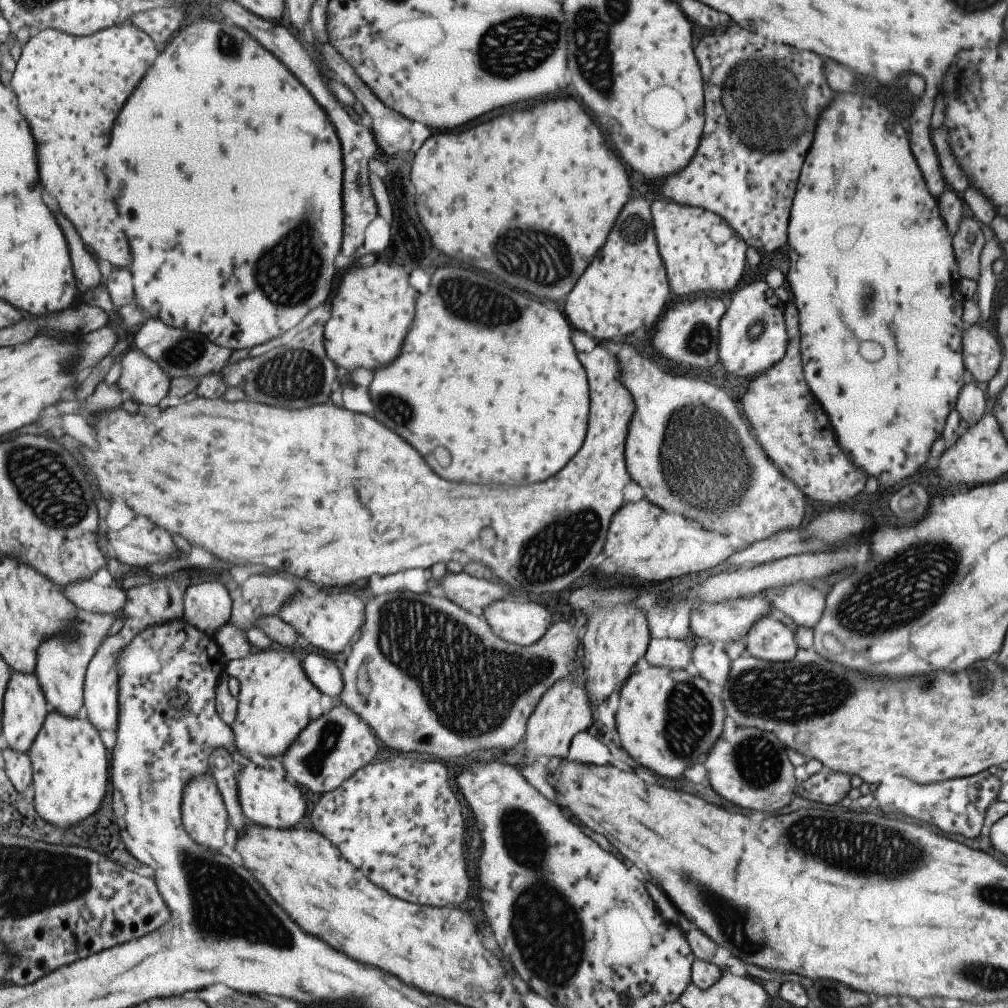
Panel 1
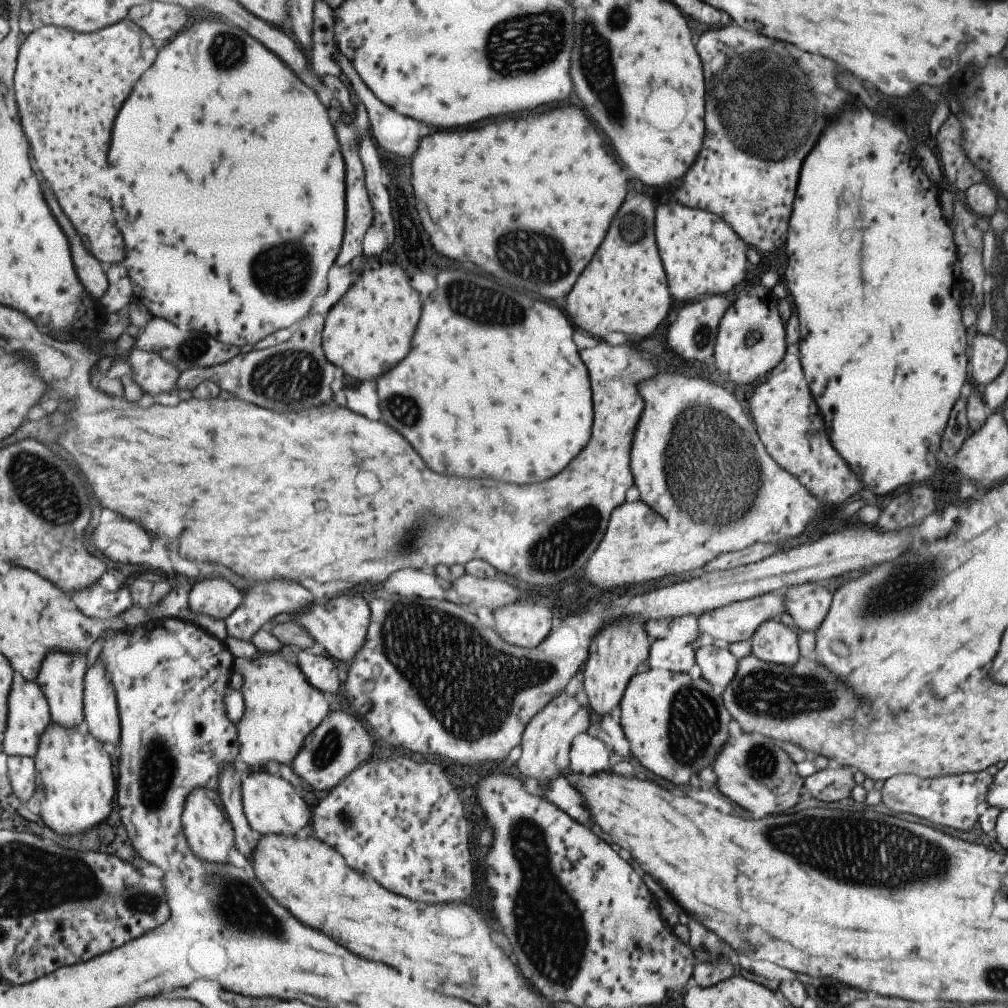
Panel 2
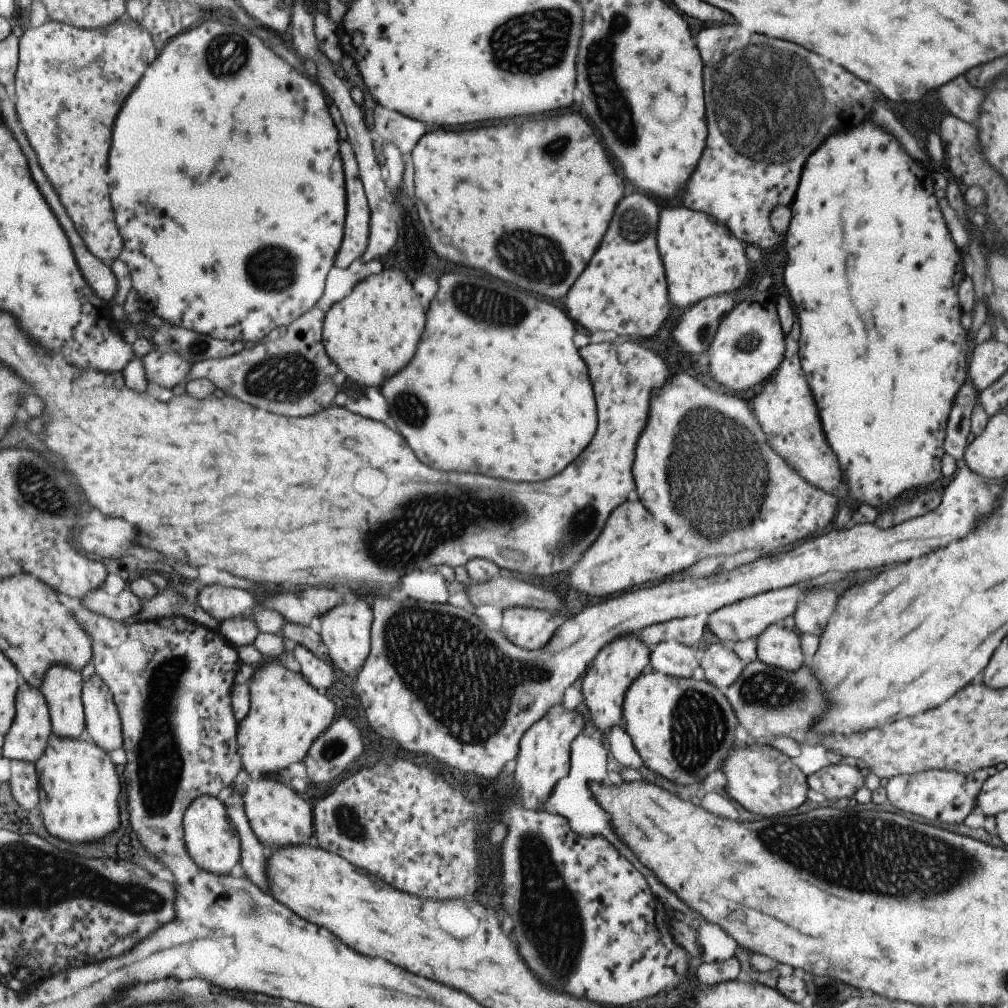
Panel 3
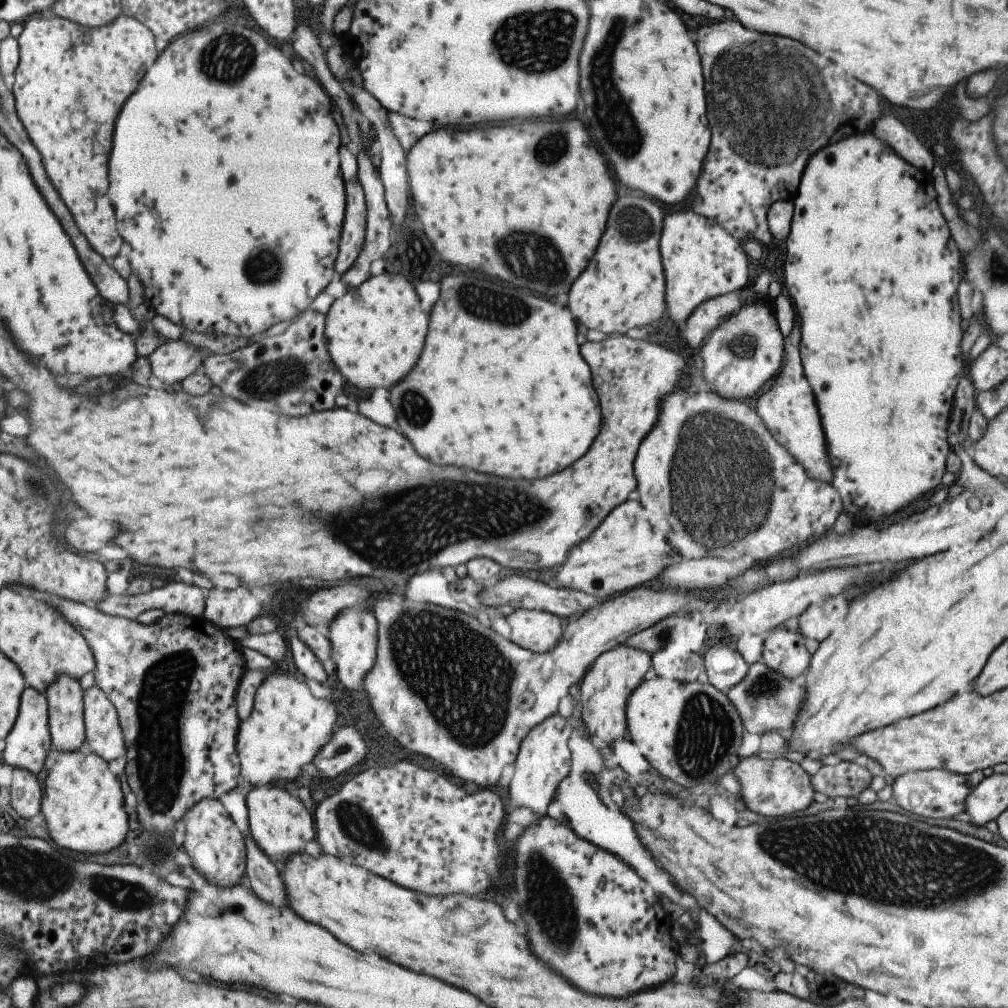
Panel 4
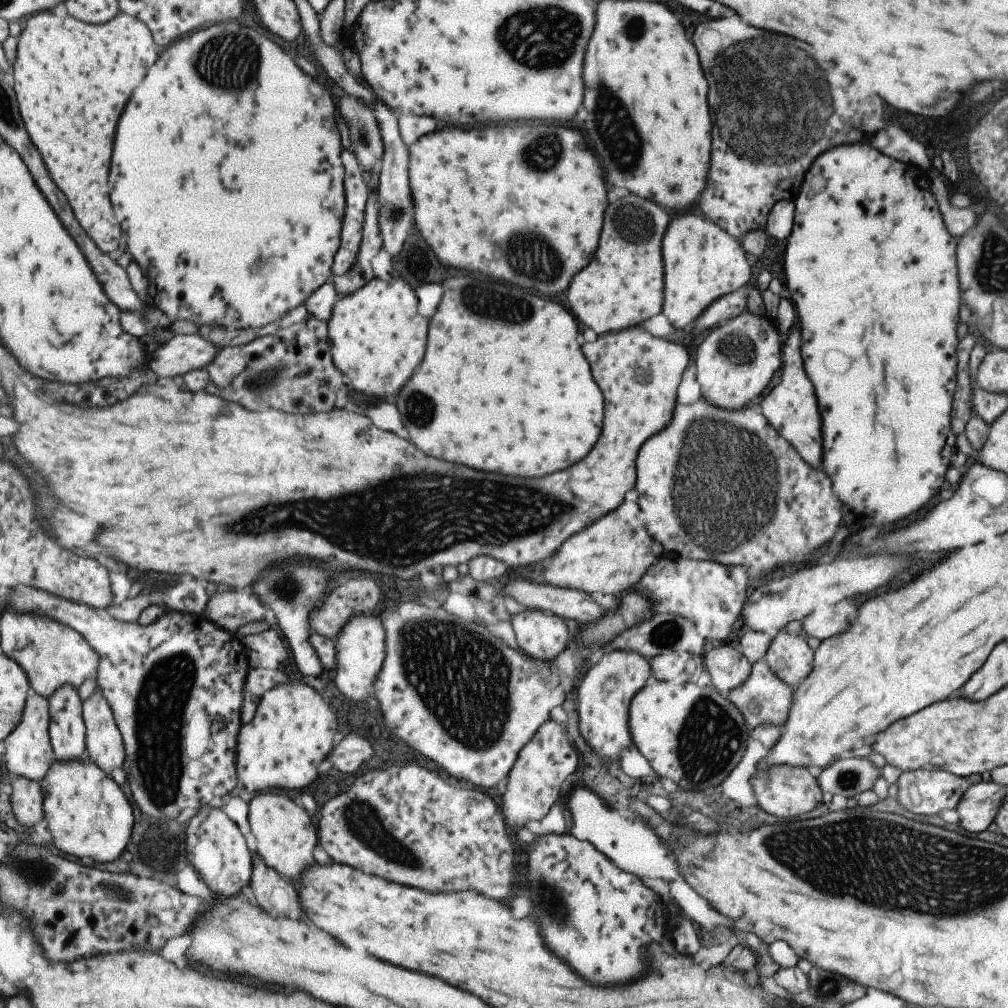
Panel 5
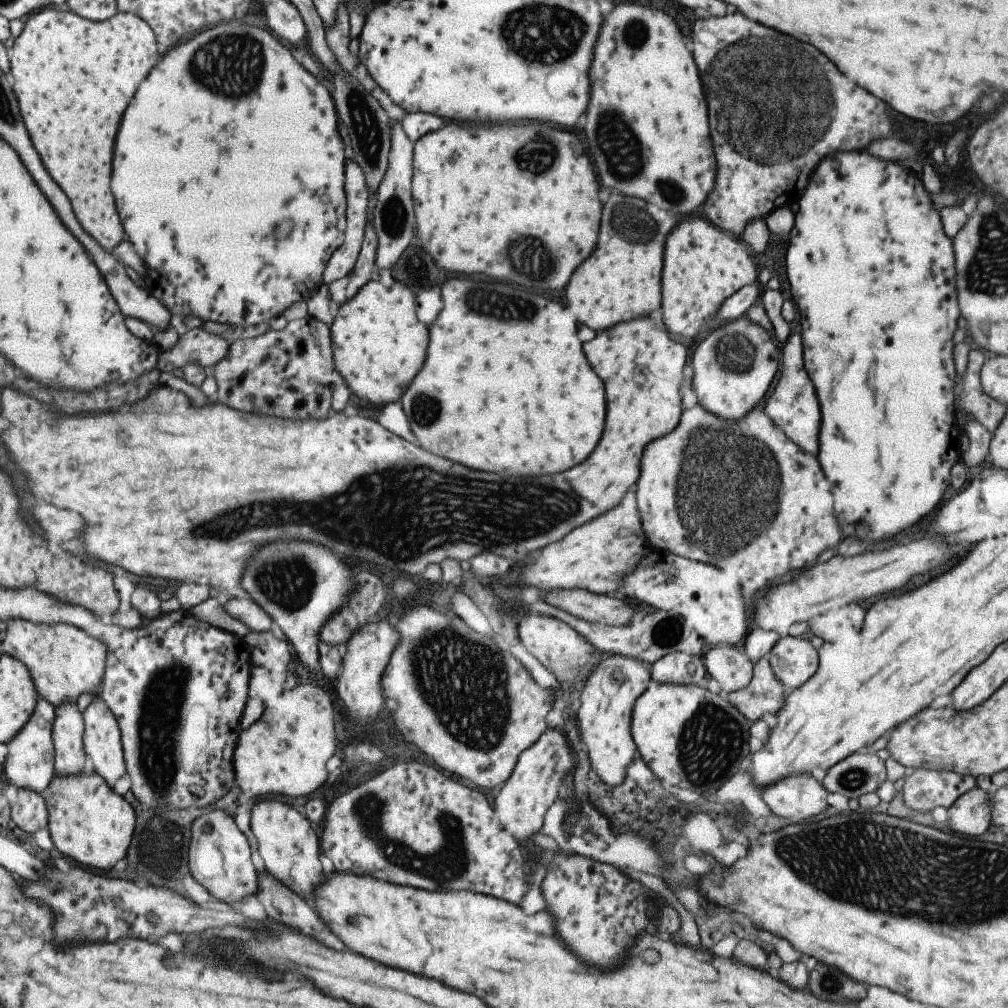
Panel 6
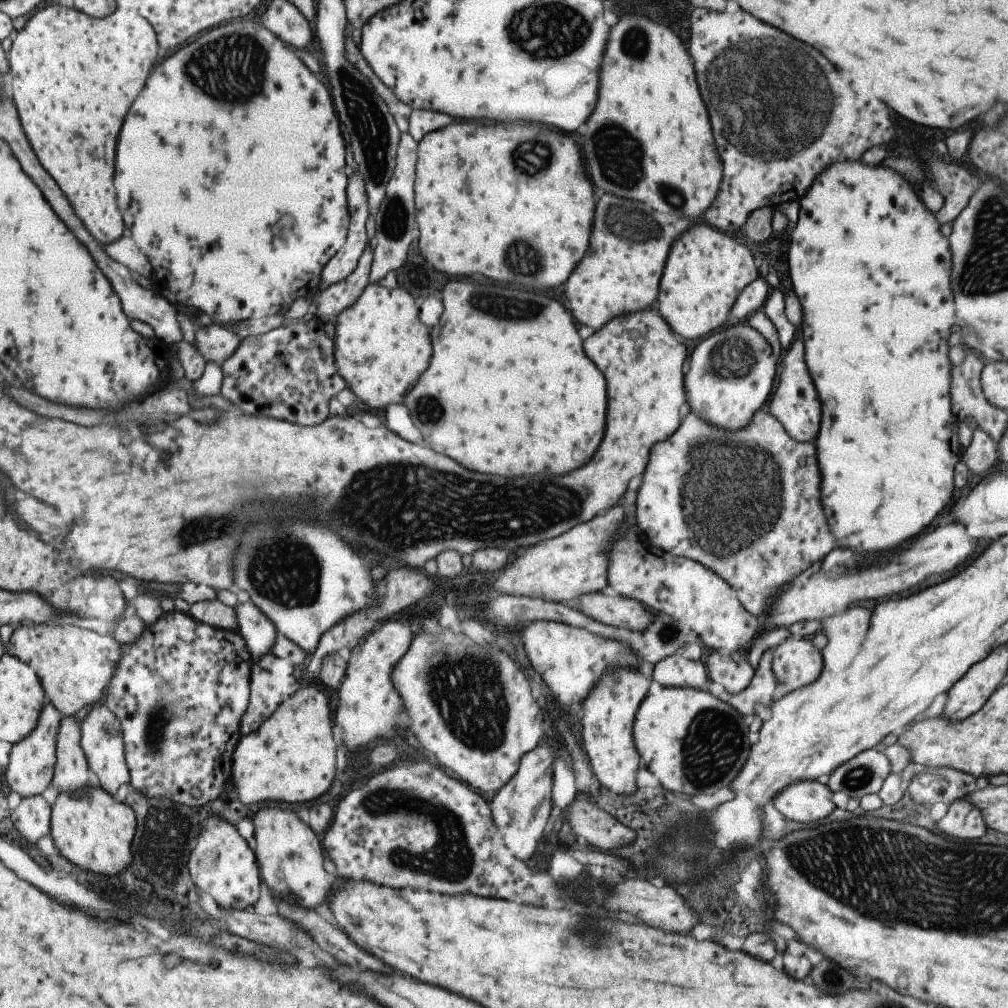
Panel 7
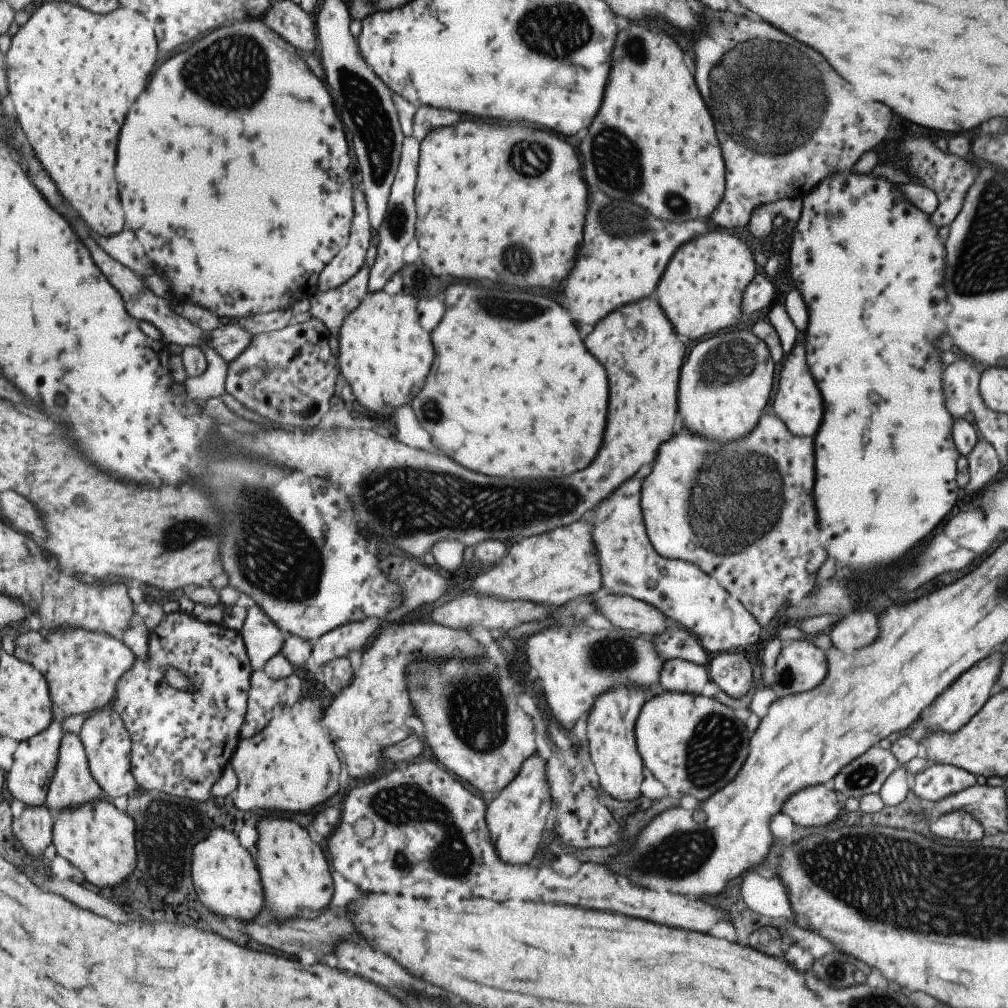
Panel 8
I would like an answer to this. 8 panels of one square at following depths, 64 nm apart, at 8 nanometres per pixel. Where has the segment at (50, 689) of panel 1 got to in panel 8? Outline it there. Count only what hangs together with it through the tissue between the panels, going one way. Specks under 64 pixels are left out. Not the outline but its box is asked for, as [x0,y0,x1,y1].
[44,732,108,814]

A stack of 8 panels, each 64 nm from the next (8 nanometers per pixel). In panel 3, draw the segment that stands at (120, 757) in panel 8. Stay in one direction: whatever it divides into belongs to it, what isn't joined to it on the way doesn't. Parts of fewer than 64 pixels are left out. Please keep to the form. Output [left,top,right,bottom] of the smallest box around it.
[81,674,123,754]

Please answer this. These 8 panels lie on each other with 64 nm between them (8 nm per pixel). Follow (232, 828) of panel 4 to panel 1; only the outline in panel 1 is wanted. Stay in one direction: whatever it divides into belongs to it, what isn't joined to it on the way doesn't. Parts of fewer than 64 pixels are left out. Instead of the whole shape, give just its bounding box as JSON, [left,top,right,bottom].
[180,773,228,852]

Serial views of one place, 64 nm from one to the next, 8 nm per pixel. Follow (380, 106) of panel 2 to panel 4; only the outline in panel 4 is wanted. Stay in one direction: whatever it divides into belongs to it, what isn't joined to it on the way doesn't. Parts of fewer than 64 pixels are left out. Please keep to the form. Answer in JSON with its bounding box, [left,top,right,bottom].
[387,111,431,153]

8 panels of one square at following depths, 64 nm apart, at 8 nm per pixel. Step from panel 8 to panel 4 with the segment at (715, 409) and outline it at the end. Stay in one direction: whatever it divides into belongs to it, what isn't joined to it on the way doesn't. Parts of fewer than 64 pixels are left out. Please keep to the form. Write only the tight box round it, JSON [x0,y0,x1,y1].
[701,294,783,400]

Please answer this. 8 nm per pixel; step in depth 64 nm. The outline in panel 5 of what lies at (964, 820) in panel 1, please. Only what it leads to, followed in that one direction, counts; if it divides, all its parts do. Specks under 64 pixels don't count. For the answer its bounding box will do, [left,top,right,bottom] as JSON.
[896,769,980,816]

